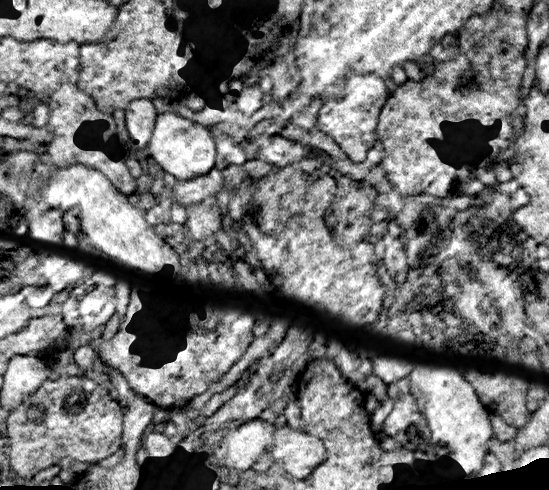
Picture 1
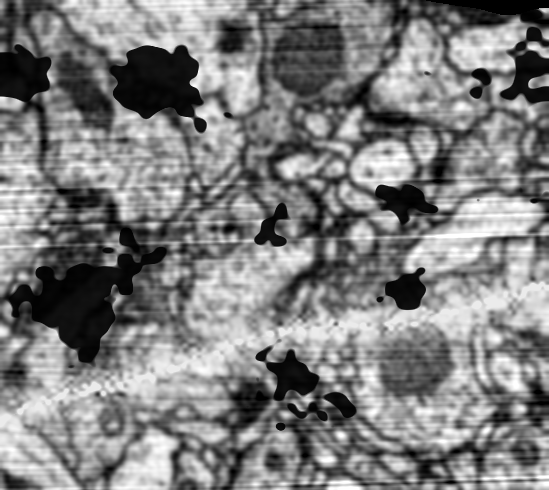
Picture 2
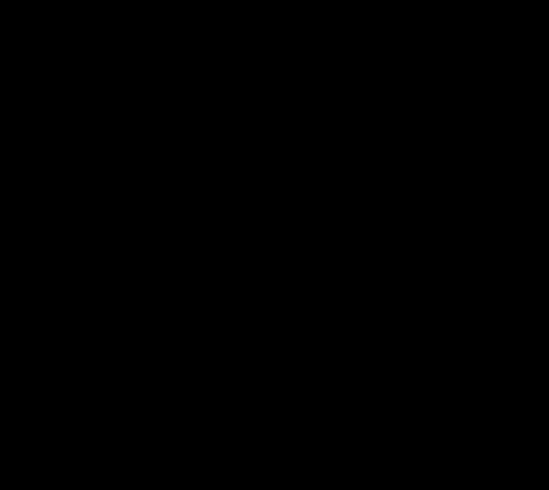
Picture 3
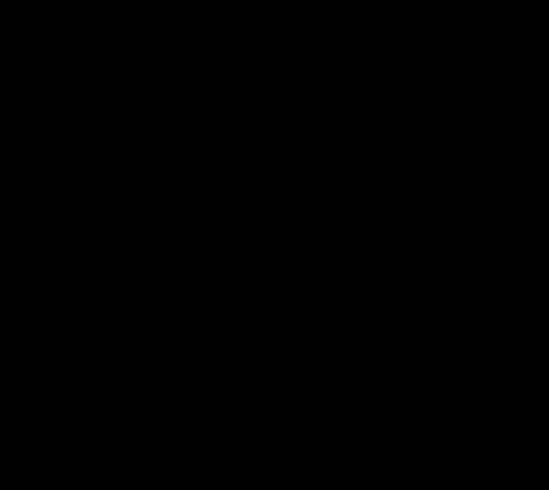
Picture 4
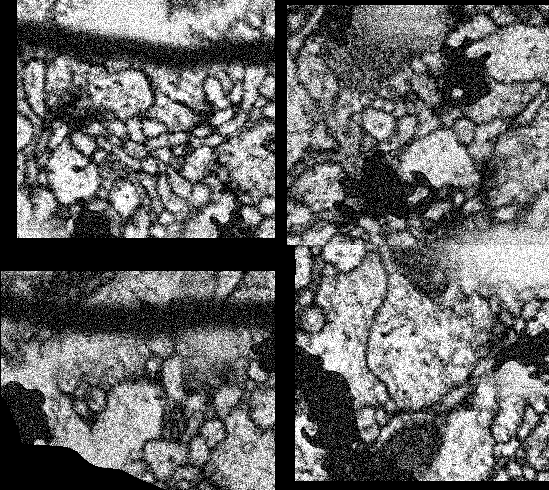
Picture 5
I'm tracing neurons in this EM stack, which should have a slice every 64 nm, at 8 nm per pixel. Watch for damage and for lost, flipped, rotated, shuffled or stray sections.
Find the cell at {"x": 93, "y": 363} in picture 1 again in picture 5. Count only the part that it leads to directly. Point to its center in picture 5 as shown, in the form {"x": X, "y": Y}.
{"x": 269, "y": 87}

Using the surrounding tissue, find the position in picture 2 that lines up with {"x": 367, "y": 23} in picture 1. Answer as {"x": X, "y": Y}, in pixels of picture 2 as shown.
{"x": 198, "y": 51}

